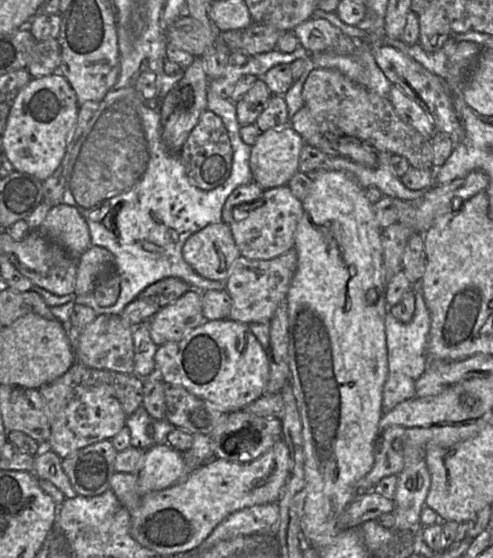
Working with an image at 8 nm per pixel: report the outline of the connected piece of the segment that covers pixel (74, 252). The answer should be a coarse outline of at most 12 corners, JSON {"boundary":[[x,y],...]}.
{"boundary":[[64,203],[38,230],[77,259],[92,246],[85,219]]}

